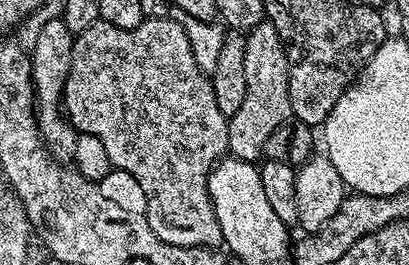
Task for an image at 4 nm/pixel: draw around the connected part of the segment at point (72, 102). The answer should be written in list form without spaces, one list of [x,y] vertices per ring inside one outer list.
[[[147,17],[135,29],[119,29],[115,25],[100,21],[91,24],[73,41],[71,73],[65,82],[63,111],[70,127],[76,129],[80,134],[94,135],[99,137],[99,141],[103,141],[103,149],[107,149],[107,157],[111,157],[113,166],[118,172],[126,171],[127,174],[133,175],[138,189],[145,194],[143,217],[149,222],[149,228],[153,230],[153,234],[158,239],[169,243],[172,247],[217,249],[222,246],[219,221],[215,217],[215,209],[209,196],[209,174],[213,172],[213,168],[229,150],[229,121],[223,113],[219,113],[219,105],[215,105],[212,78],[202,71],[200,65],[195,61],[195,53],[191,53],[191,41],[181,23],[175,22],[171,17]]]

